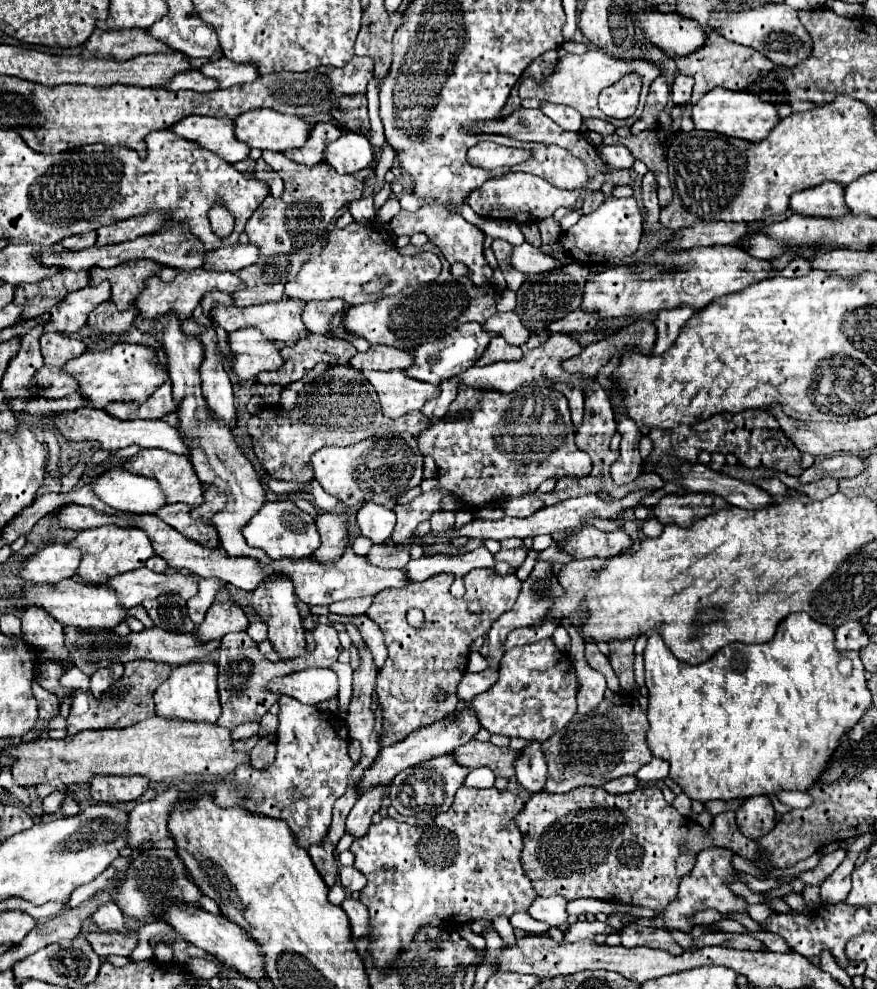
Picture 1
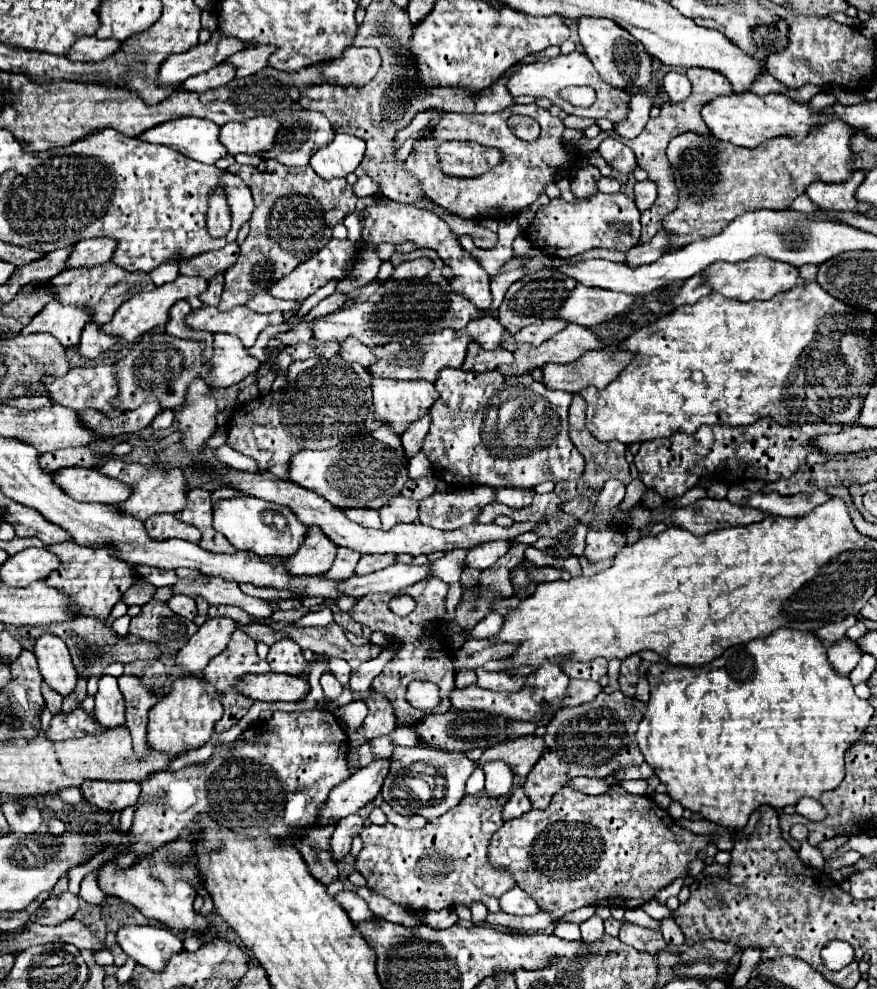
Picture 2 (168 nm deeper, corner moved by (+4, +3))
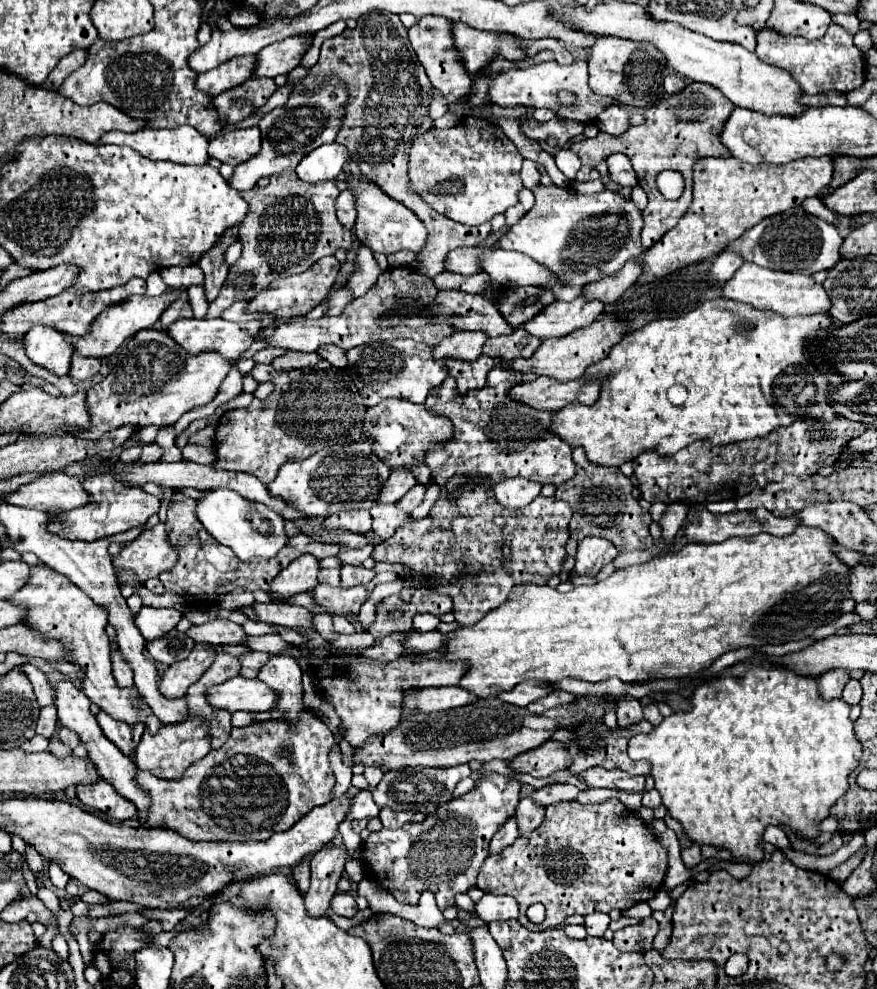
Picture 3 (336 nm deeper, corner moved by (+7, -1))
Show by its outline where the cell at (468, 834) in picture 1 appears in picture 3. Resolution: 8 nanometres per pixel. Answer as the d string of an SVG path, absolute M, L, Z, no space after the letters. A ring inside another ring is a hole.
M484 773L476 779L470 793L438 807L438 811L428 815L422 823L406 823L402 829L370 833L362 849L362 861L370 877L400 903L418 905L420 895L432 891L440 911L452 907L458 893L466 893L476 885L478 871L488 857L490 839L516 811L520 787L522 783L518 779L500 773Z

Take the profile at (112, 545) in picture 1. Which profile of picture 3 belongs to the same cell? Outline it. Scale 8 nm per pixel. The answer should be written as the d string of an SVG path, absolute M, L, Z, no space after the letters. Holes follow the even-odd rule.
M30 567L30 579L26 587L14 593L8 601L26 607L26 619L22 621L26 627L34 627L40 635L46 635L46 639L58 639L70 651L70 655L74 655L74 659L68 661L78 665L84 673L82 691L92 703L96 703L104 713L112 715L116 721L128 723L130 727L142 723L144 729L152 735L158 733L162 723L150 711L150 707L142 703L142 695L138 695L138 689L120 689L116 685L110 667L110 639L104 631L108 623L108 613L96 603L92 603L92 599L82 589L72 585L64 575L52 571L50 567Z

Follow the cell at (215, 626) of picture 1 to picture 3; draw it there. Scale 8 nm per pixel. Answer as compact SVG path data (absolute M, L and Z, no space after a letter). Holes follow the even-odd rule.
M202 643L196 645L188 659L178 661L164 671L158 683L160 693L166 695L168 699L184 697L188 687L196 683L196 679L214 663L214 657L216 653L210 649L210 645L202 645Z

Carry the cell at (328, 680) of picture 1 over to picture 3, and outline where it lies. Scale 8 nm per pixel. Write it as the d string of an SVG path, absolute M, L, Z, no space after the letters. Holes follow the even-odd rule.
M234 677L226 683L206 689L206 699L214 709L234 711L270 711L278 695L266 687L260 679Z

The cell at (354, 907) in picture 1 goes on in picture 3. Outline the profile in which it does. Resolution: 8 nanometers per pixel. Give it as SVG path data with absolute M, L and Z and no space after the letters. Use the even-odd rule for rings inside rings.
M338 893L338 895L334 895L330 907L334 909L334 913L338 913L342 917L354 917L358 913L356 899L350 893Z

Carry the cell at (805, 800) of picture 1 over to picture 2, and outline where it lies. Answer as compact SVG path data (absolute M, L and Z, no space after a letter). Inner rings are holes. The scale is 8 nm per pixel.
M803 797L803 799L795 805L795 809L797 809L799 815L803 815L803 817L807 817L807 819L811 819L811 821L819 821L819 819L825 817L823 805L821 805L819 801L811 799L811 797Z

